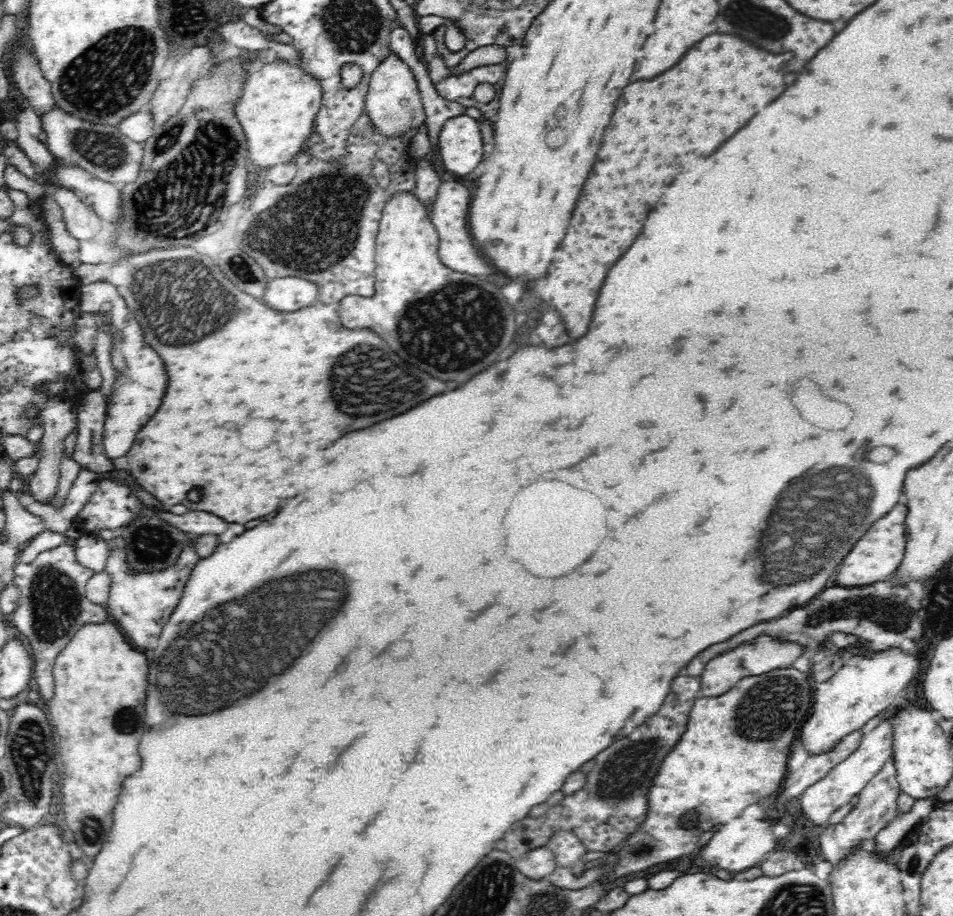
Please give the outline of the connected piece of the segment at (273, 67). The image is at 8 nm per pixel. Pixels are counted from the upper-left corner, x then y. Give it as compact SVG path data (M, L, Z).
M272 57L247 76L235 113L248 136L250 162L274 166L292 162L316 130L315 122L323 101L323 88L316 76L286 60Z

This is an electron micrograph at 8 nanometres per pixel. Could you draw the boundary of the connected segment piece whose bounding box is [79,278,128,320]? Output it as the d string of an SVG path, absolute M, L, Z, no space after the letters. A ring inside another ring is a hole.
M96 280L96 282L91 282L90 284L86 284L86 286L81 285L79 287L79 309L81 312L86 313L94 313L99 312L101 305L103 302L110 302L113 306L111 314L114 314L114 300L122 300L122 302L118 302L118 304L124 304L122 308L124 308L124 312L122 312L122 316L124 316L124 320L128 318L126 314L128 313L127 304L118 288L113 285L109 280Z

